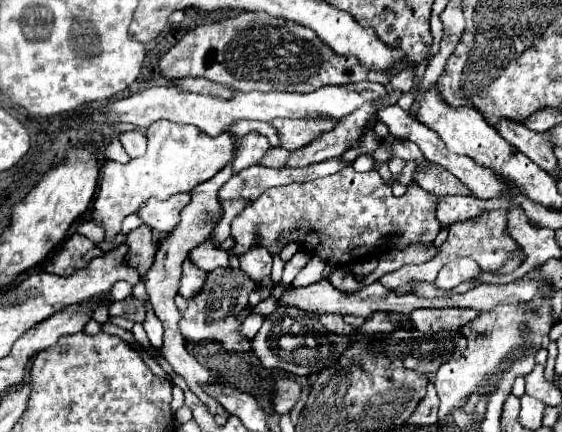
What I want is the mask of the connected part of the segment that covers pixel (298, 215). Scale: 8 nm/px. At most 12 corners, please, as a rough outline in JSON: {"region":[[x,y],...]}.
{"region":[[347,166],[269,188],[233,220],[329,266],[433,244],[439,198]]}

